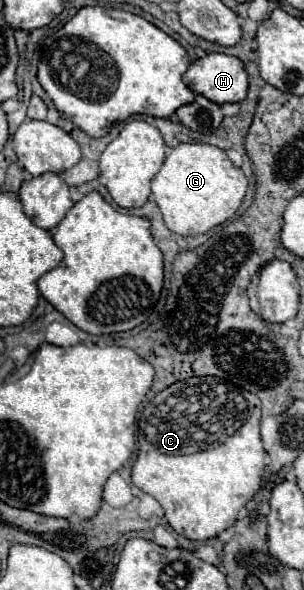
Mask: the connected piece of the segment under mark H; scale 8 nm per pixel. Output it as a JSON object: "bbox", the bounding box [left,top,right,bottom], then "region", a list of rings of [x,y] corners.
{"bbox":[183,52,247,102],"region":[[[211,52],[195,60],[183,76],[183,82],[211,102],[241,102],[247,96],[247,72],[237,56]]]}

